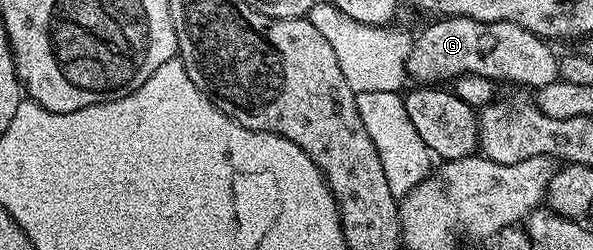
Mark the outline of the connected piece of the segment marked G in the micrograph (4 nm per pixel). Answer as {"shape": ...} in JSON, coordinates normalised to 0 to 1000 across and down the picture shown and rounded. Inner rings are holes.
{"shape":[[[752,68],[747,76],[730,80],[730,100],[722,100],[707,136],[700,136],[695,168],[695,200],[690,212],[686,304],[702,332],[762,332],[772,308],[786,308],[789,300],[803,300],[823,312],[826,324],[848,332],[848,324],[865,324],[870,340],[892,340],[897,364],[921,348],[922,336],[934,332],[941,320],[944,300],[944,252],[941,240],[941,212],[929,196],[926,168],[907,144],[906,132],[887,124],[880,108],[874,108],[874,92],[860,92],[858,84],[801,84],[791,68]]]}

